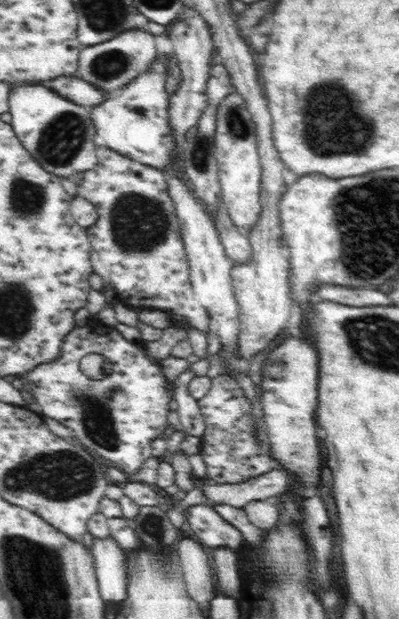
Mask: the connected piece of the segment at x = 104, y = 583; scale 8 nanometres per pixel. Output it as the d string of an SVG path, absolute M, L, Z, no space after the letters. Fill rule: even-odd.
M95 539L92 555L101 598L105 603L120 603L127 596L126 552L115 539Z

